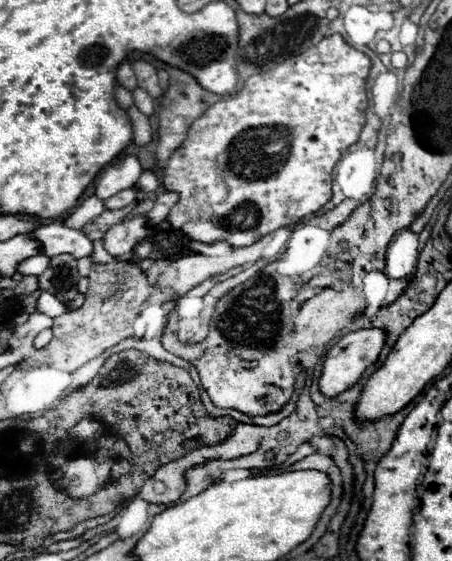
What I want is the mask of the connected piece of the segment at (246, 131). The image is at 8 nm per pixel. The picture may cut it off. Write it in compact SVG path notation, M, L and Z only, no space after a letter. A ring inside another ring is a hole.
M333 34L333 36L327 36L325 40L321 40L317 46L307 48L305 52L291 56L289 60L283 60L281 64L277 64L277 68L271 68L269 72L259 72L259 74L247 78L243 88L237 94L233 94L225 100L219 100L217 104L207 108L207 112L193 122L193 126L187 132L185 142L175 150L175 154L171 156L171 160L167 162L165 172L163 172L163 188L177 192L181 196L181 200L173 206L173 210L169 214L171 226L177 230L183 230L191 240L197 240L203 244L227 242L231 246L249 246L249 244L257 242L259 238L267 236L269 232L273 232L281 226L297 224L305 216L319 212L333 196L333 192L331 192L331 170L333 170L333 166L341 158L343 150L357 144L359 134L365 126L365 110L369 106L365 84L369 78L369 70L371 70L369 56L355 50L353 46L349 46L339 34Z

